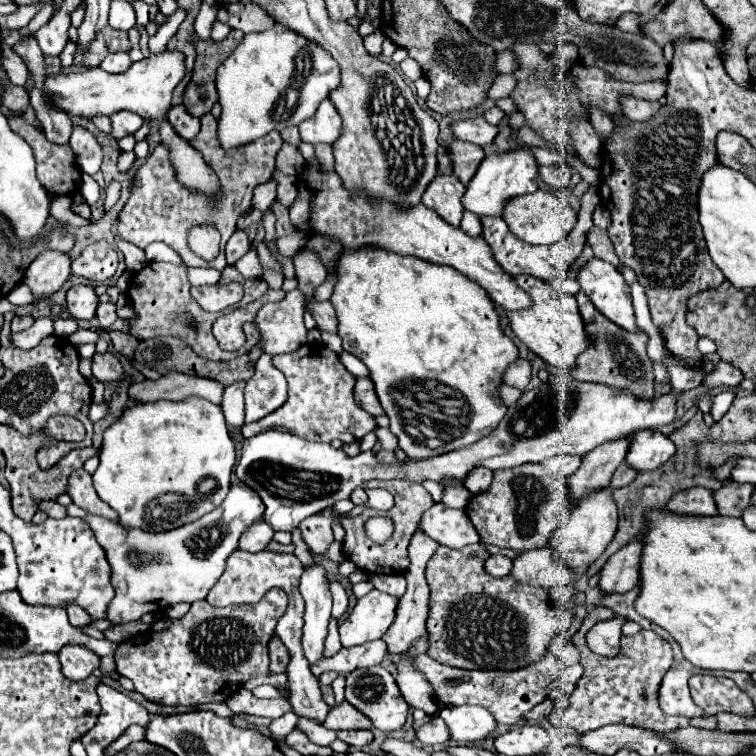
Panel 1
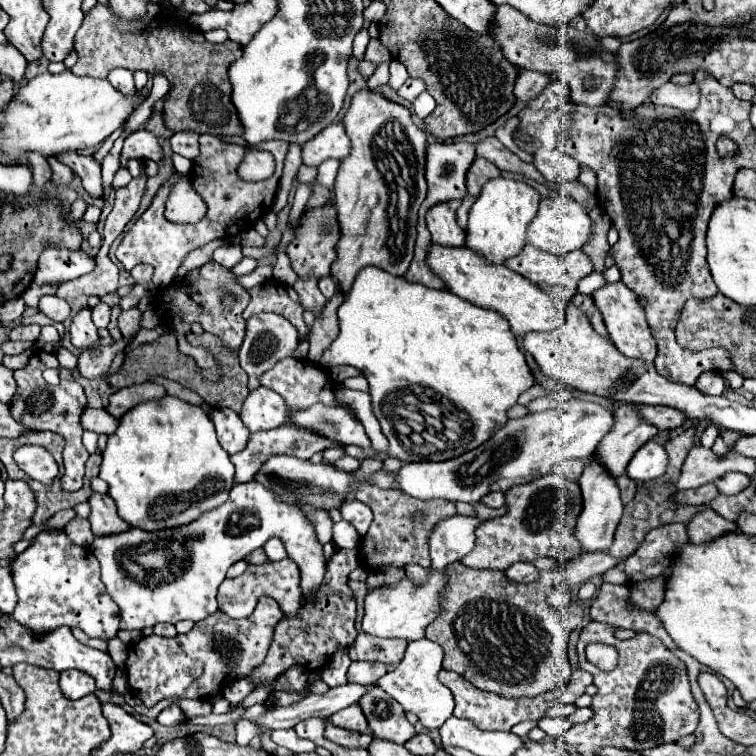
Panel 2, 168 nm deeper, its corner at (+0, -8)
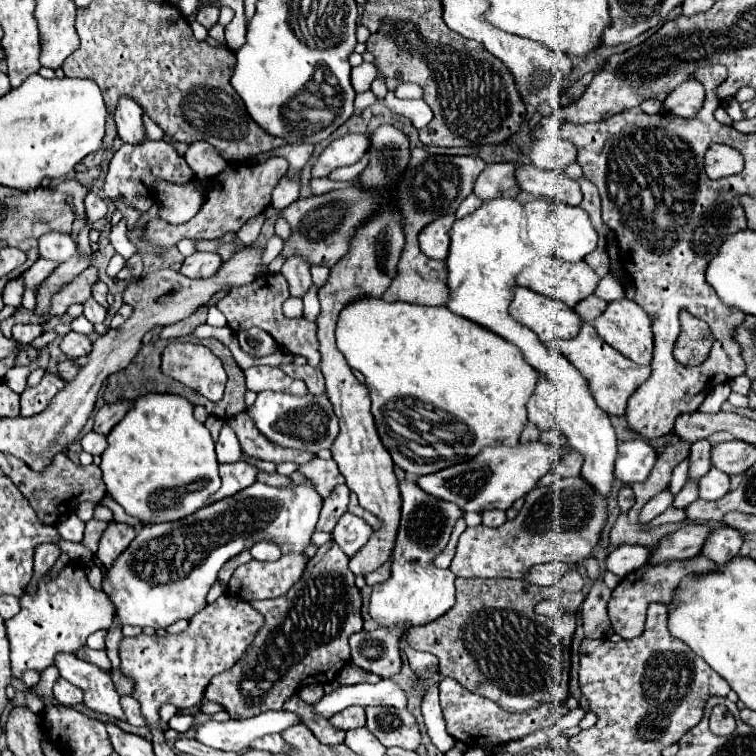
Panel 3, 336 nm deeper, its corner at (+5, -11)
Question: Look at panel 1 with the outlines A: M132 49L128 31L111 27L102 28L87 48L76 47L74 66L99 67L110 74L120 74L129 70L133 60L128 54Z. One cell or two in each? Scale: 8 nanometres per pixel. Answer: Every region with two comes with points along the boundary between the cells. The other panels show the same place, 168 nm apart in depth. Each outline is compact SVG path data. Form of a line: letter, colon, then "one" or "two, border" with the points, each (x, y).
A: two, border (127, 53), (125, 51), (112, 52), (99, 66)

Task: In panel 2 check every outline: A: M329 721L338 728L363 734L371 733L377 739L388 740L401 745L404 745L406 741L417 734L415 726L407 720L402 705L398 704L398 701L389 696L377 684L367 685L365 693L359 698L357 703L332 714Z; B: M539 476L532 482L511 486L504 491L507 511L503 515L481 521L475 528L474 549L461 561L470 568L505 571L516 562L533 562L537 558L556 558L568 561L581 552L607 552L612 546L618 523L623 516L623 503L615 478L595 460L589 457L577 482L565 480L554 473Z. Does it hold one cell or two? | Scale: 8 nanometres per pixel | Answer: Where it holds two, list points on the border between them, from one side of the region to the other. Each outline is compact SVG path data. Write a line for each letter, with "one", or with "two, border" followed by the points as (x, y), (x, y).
A: two, border (357, 703), (365, 718), (371, 732)
B: two, border (577, 482), (581, 504), (572, 534), (583, 550)

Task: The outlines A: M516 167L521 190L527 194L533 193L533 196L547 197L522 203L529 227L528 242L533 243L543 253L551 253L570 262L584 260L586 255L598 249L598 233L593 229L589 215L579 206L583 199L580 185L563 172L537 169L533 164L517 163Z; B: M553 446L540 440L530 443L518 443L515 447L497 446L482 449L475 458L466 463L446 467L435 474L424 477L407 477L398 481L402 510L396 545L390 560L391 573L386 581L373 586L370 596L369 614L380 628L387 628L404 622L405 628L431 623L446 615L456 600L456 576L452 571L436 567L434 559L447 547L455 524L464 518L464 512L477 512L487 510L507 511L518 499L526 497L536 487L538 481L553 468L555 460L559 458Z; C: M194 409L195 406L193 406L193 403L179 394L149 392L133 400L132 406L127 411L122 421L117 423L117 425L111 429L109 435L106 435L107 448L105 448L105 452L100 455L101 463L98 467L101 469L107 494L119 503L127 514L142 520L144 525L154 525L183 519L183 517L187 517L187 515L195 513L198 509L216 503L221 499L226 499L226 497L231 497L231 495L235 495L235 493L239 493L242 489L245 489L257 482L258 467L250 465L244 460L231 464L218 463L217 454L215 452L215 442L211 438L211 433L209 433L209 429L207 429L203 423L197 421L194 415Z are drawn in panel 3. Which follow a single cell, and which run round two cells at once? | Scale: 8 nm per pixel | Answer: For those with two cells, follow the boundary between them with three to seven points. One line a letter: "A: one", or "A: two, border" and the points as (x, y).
A: two, border (547, 199), (563, 204), (578, 206)
B: two, border (416, 478), (416, 482), (426, 492), (454, 502), (463, 512)
C: two, border (220, 464), (217, 470), (221, 479), (221, 485), (204, 502), (205, 505)

